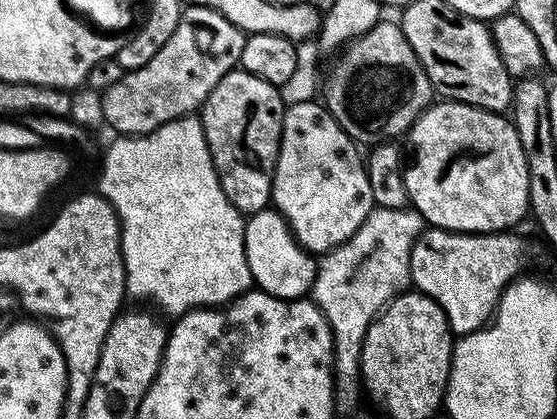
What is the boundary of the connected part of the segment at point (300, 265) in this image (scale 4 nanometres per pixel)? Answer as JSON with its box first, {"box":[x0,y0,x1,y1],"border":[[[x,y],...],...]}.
{"box":[245,207,318,300],"border":[[[272,207],[252,213],[246,219],[245,249],[253,283],[260,291],[284,300],[296,300],[304,297],[312,289],[318,261],[314,253],[301,247],[301,243],[293,236],[288,222]]]}

